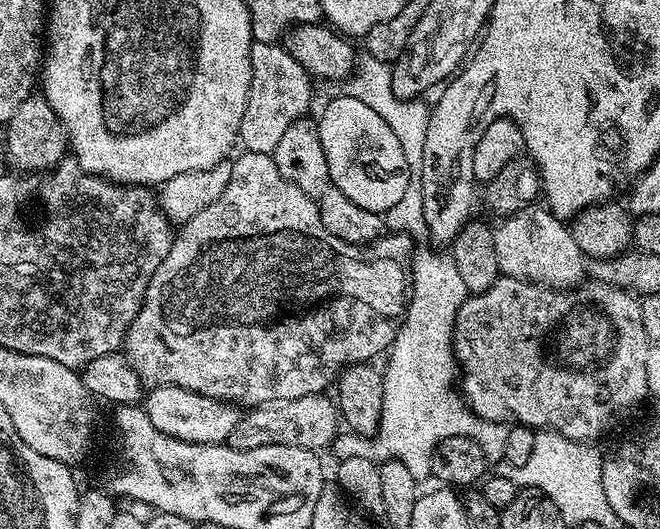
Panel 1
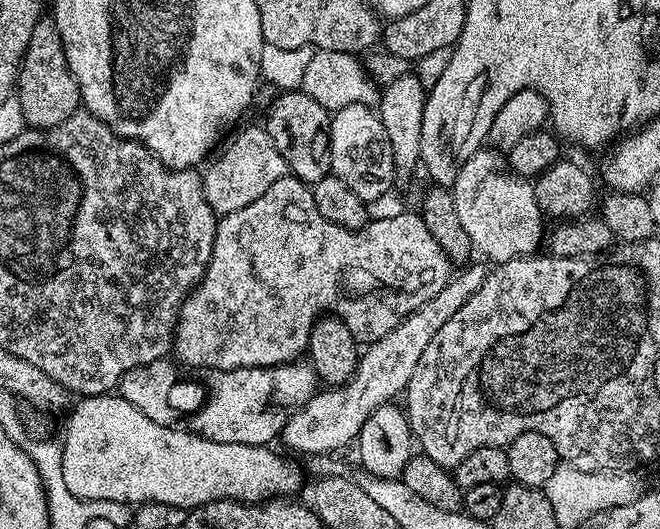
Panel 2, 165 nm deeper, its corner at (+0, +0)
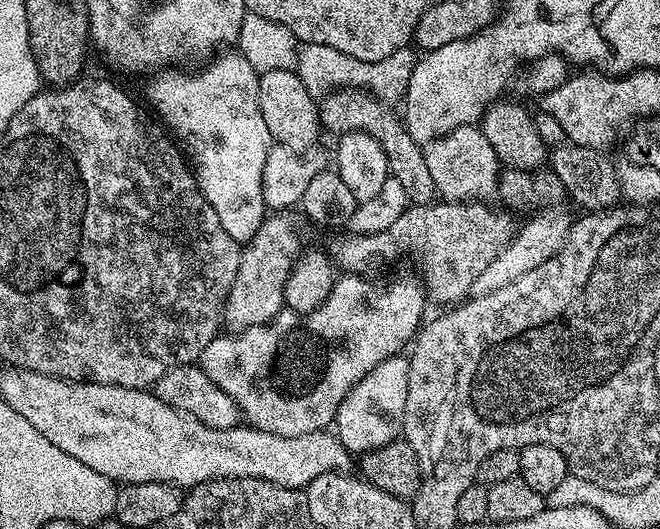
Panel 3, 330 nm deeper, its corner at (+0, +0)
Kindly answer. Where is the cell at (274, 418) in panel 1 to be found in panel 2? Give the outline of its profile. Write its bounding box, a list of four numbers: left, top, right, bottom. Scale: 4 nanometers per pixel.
[279,263,486,458]

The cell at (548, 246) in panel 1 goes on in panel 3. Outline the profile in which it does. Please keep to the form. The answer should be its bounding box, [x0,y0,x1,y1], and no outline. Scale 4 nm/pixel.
[423,124,502,202]

